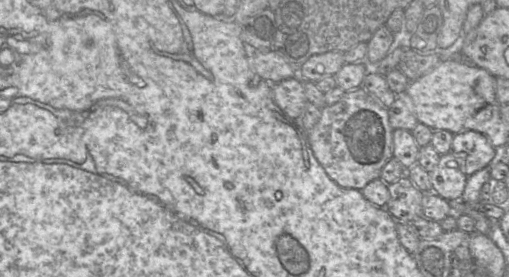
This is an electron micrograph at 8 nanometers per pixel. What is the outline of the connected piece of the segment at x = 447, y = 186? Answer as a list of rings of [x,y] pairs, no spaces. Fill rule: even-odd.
[[[451,152],[441,155],[438,165],[429,174],[432,192],[447,201],[461,200],[468,176]]]

